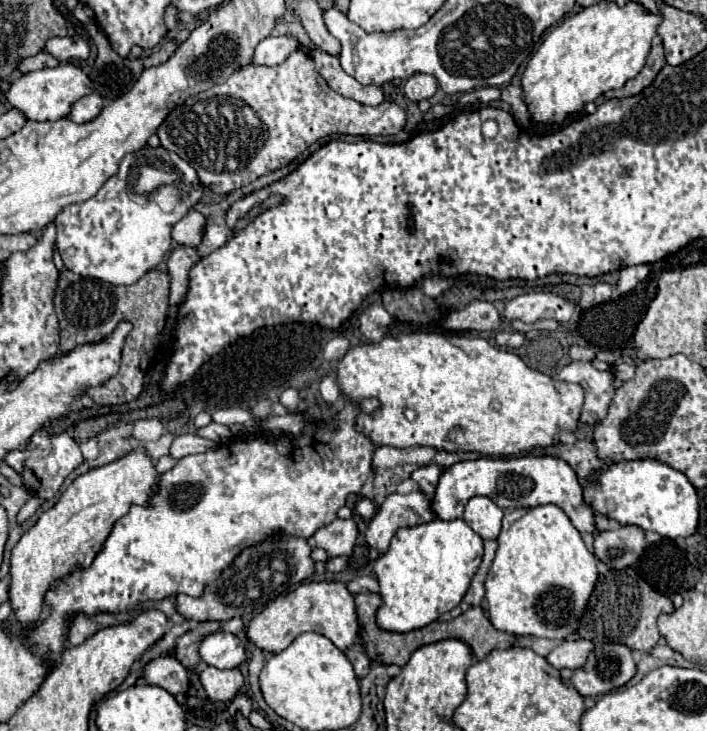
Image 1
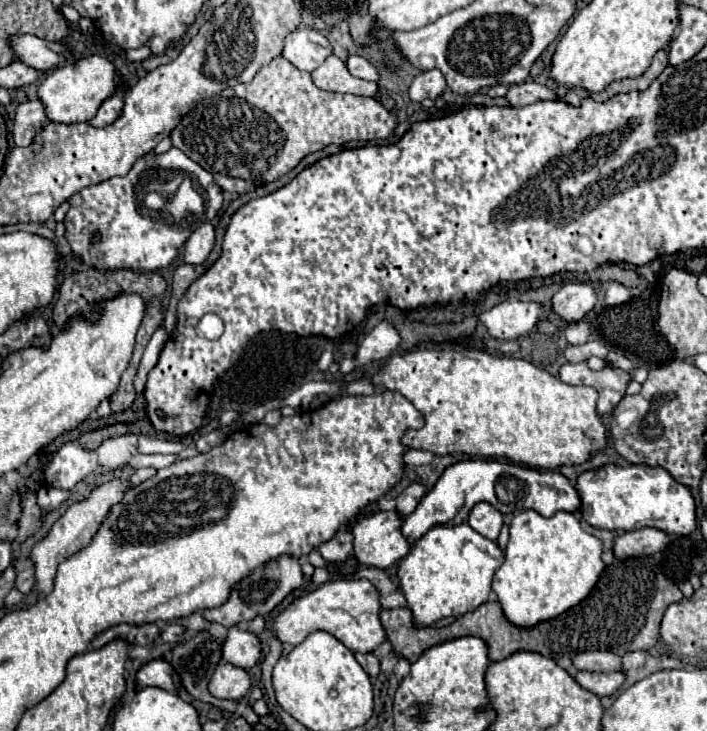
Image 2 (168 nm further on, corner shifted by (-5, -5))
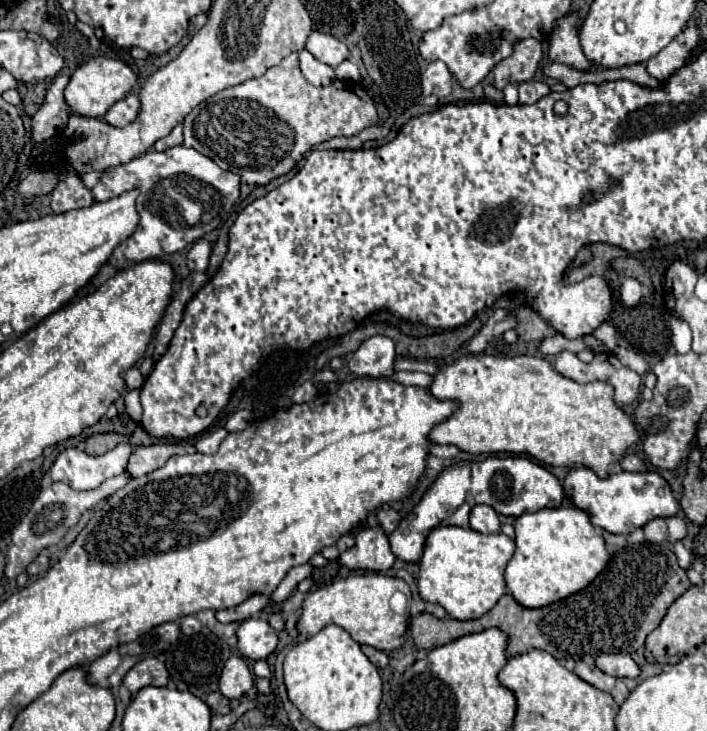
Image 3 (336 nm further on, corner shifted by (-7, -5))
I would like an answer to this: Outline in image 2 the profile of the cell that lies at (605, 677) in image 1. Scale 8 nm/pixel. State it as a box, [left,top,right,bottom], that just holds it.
[575,669,625,697]

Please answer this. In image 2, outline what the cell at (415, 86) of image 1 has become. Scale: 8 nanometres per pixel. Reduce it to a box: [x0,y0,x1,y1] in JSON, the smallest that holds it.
[409,69,445,101]

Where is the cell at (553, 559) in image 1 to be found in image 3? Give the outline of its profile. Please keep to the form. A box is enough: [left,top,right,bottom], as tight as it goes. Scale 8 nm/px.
[505,507,609,607]

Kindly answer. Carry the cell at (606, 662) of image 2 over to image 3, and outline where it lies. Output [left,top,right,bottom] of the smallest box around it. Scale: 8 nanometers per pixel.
[595,653,641,677]

